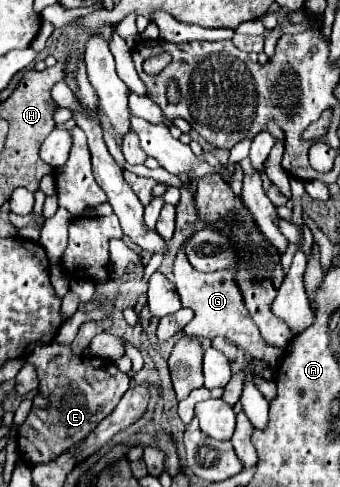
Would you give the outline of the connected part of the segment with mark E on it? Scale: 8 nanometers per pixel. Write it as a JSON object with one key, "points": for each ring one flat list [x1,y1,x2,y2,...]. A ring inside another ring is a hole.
{"points":[[56,341,36,347,26,361,36,367,40,393,48,399,48,407,34,405,28,419,18,429,18,453,28,465,50,463,64,451,78,447,78,443,114,411,122,395,128,391,130,377,122,373,114,361,102,357,78,357,68,345,58,345],[66,385,72,385,74,389,66,389]]}

